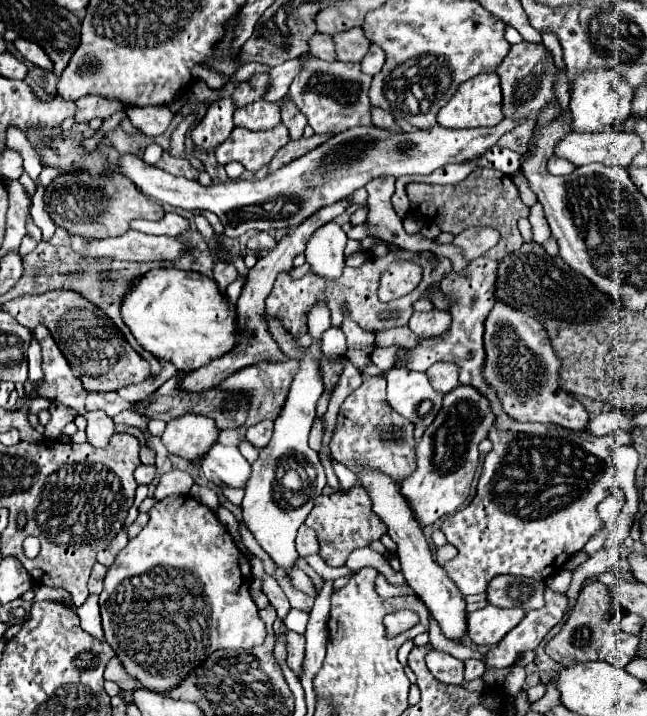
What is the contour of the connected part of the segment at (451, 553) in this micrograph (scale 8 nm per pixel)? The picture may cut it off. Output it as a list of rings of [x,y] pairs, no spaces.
[[[445,545],[437,549],[437,563],[443,567],[447,561],[451,561],[457,555],[457,549],[453,545]]]

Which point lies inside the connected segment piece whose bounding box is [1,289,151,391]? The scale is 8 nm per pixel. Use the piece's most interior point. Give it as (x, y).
(102, 359)

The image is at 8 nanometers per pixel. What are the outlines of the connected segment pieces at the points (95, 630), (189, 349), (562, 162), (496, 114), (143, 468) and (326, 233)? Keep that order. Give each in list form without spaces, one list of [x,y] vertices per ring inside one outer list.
[[[89,595],[87,601],[77,609],[77,615],[81,619],[81,627],[87,629],[87,633],[91,633],[93,637],[103,639],[103,629],[101,629],[101,617],[99,617],[99,597],[97,595]]]
[[[175,267],[151,269],[131,283],[123,295],[121,315],[137,343],[159,359],[171,361],[177,369],[195,371],[211,359],[235,347],[235,309],[217,289],[217,283],[201,273]]]
[[[551,157],[549,159],[549,163],[547,163],[547,171],[551,173],[551,175],[569,175],[569,173],[573,173],[573,169],[575,169],[575,165],[573,163],[569,163],[567,159],[561,159],[561,157]]]
[[[497,73],[477,75],[463,85],[459,85],[453,99],[439,111],[437,123],[449,129],[471,129],[471,127],[491,127],[503,119],[501,113],[501,87]]]
[[[139,465],[135,469],[135,481],[137,483],[151,483],[153,477],[157,473],[157,467],[155,465]]]
[[[333,221],[317,229],[305,249],[305,257],[307,263],[311,265],[311,273],[331,281],[339,279],[345,267],[345,255],[343,255],[345,243],[347,243],[345,231]]]

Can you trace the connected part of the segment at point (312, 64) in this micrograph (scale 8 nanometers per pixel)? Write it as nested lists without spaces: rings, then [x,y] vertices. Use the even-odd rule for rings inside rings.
[[[309,57],[305,69],[293,79],[285,97],[293,101],[299,107],[299,111],[309,119],[315,133],[335,135],[355,125],[371,125],[371,103],[367,95],[371,79],[371,75],[363,75],[359,63],[327,63]]]

